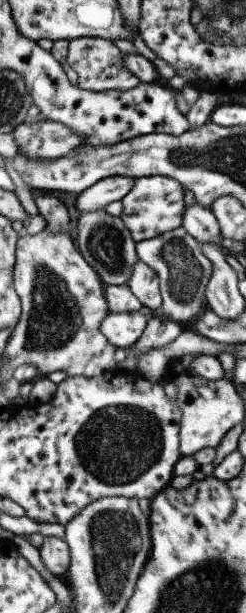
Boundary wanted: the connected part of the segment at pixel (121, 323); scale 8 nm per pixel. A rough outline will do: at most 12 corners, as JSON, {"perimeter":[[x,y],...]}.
{"perimeter":[[148,310],[109,313],[99,328],[111,345],[142,336]]}

